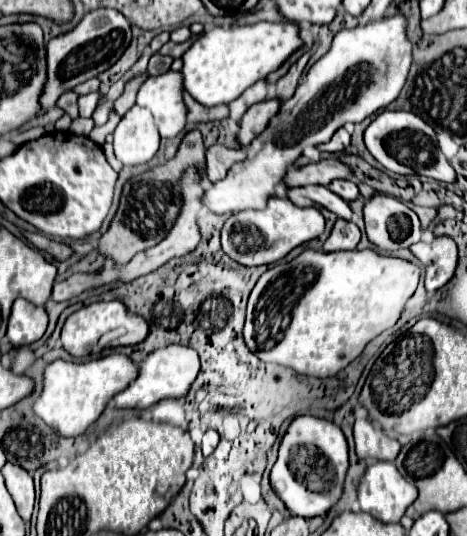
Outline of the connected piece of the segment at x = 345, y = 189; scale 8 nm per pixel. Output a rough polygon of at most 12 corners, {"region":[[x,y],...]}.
{"region":[[334,180],[328,188],[346,202],[356,200],[358,186],[350,180]]}

